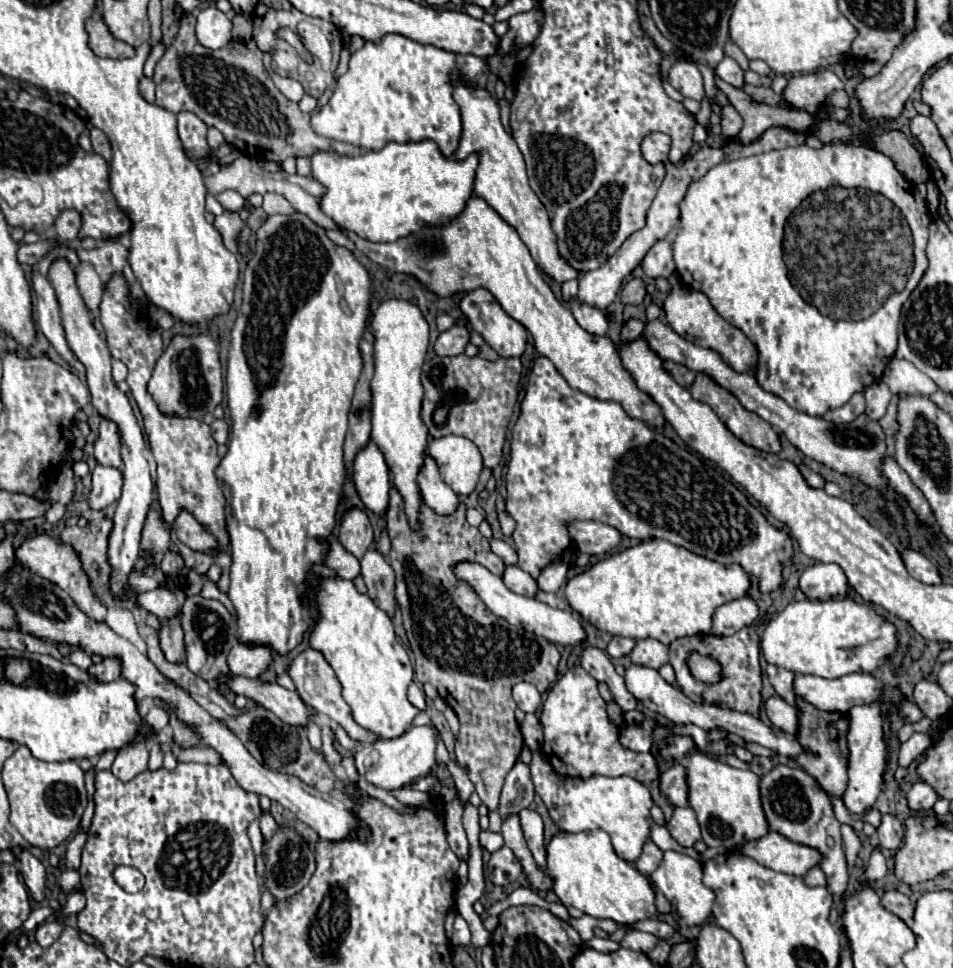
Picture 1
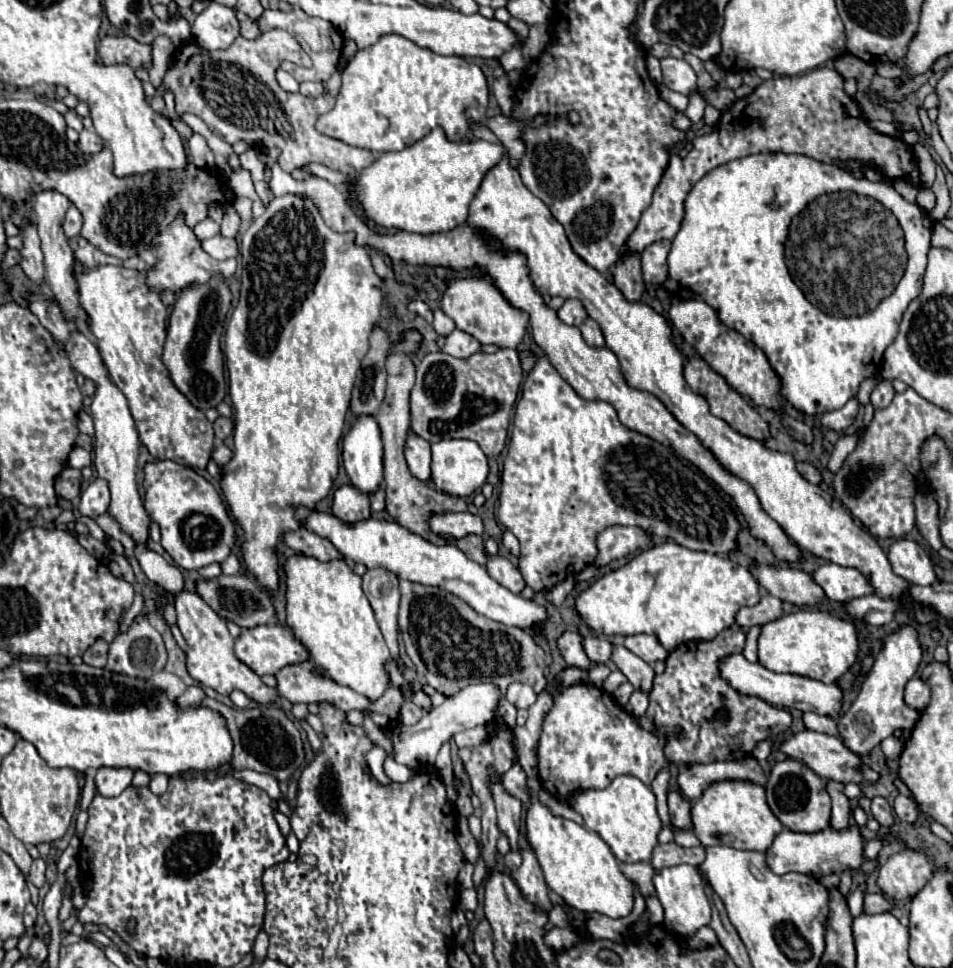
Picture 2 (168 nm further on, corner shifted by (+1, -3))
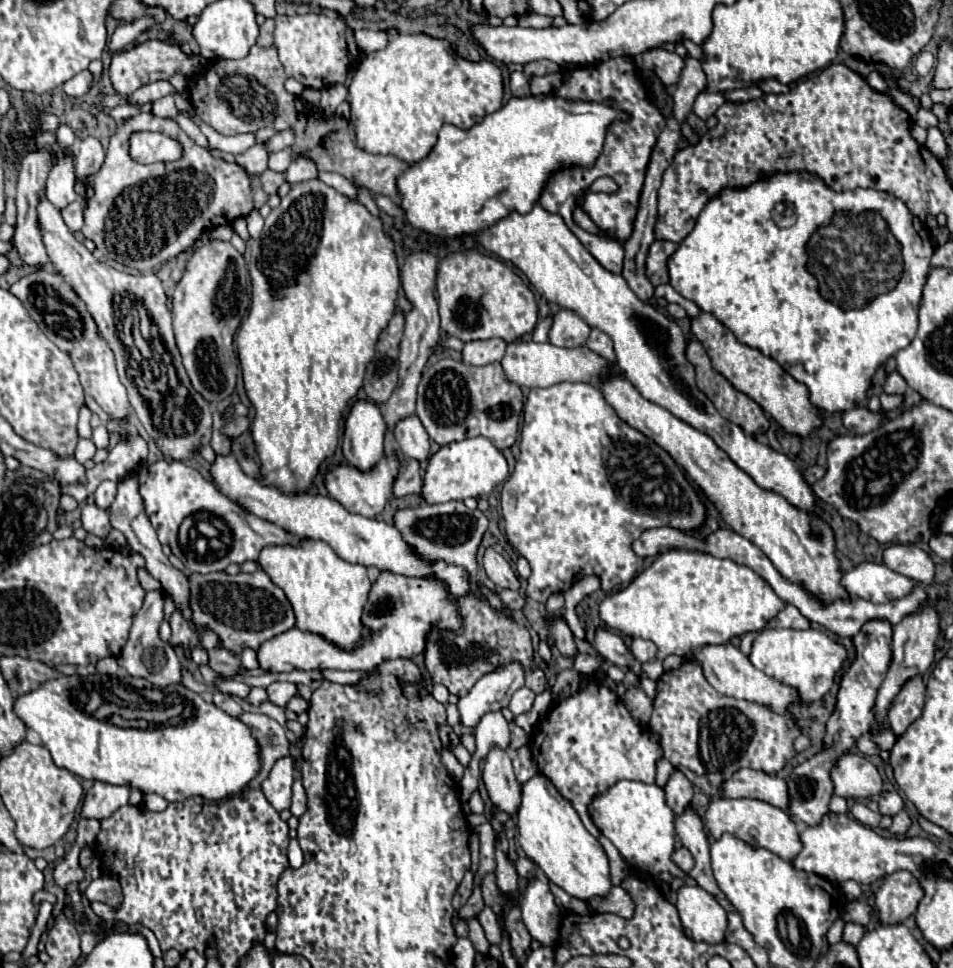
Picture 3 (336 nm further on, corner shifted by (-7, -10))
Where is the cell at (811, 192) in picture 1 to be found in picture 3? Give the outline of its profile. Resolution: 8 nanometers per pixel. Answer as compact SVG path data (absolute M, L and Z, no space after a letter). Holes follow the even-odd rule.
M792 172L774 174L742 190L724 188L704 206L694 230L678 244L668 270L674 290L714 314L738 342L774 358L790 376L806 384L818 410L844 412L864 402L876 368L912 342L932 254L934 242L928 228L922 228L900 198L864 188L834 192L818 176ZM874 298L876 316L862 316L866 302Z

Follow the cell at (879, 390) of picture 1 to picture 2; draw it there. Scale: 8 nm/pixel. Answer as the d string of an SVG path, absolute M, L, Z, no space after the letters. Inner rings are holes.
M880 381L876 387L874 387L874 391L872 391L872 395L870 395L870 401L872 401L872 405L874 405L874 409L886 409L890 403L892 403L892 399L894 399L894 389L892 389L892 383L890 381Z

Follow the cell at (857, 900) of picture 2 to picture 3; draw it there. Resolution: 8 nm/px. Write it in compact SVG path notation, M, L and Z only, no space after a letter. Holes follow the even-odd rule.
M846 924L844 926L844 934L842 934L844 942L848 942L852 946L858 946L862 936L864 936L864 928L862 926L858 926L858 924Z

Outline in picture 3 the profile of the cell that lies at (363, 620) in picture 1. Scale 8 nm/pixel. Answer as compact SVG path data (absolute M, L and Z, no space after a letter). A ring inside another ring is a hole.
M310 538L300 540L296 546L266 546L258 556L258 564L288 596L300 630L320 634L344 650L354 650L362 644L366 628L360 616L372 584L366 566L350 564L342 560L330 544Z

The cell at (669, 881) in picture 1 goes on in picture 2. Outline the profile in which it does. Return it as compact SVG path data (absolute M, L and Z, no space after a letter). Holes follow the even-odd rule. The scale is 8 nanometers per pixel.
M676 865L668 869L660 869L654 875L654 885L658 891L658 899L664 907L664 927L680 937L694 935L700 927L710 923L710 903L704 893L704 883L696 867Z

